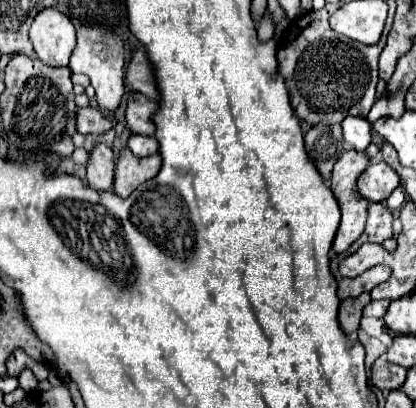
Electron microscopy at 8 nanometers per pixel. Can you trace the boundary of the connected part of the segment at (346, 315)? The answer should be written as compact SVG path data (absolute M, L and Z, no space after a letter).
M361 293L359 297L349 297L349 299L343 299L341 301L341 307L339 307L339 325L341 329L351 335L353 331L359 329L359 321L361 321L361 311L363 307L371 301L369 293Z

